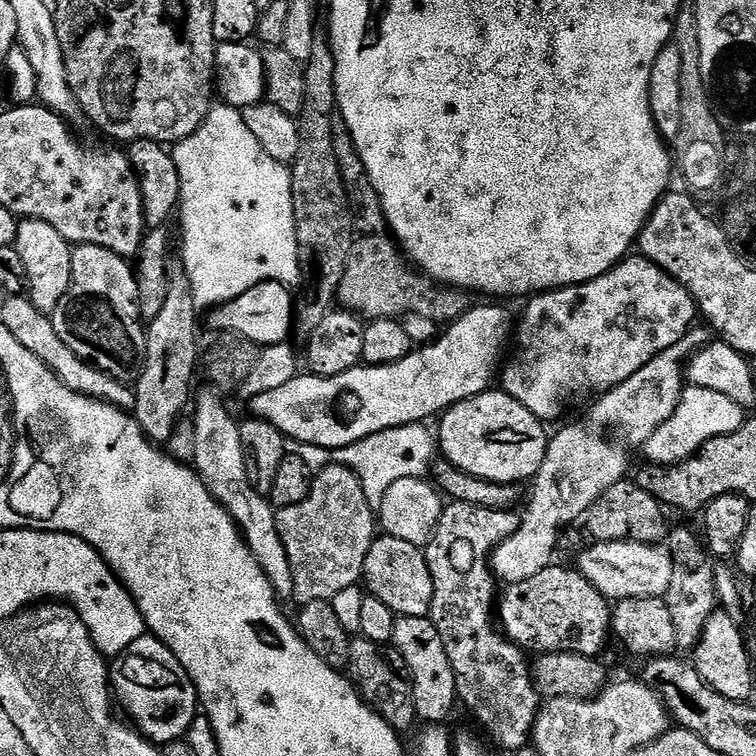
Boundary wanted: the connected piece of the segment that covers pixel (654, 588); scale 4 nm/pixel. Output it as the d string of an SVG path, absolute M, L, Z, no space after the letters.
M636 540L593 543L580 556L578 571L609 601L626 598L664 597L670 586L672 554L667 547L657 544L640 544Z

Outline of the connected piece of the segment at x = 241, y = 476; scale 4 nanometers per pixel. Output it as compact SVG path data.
M204 392L194 400L196 413L191 417L194 422L195 449L197 450L194 467L200 473L204 484L212 497L232 515L232 520L244 537L244 542L252 557L262 566L266 578L272 584L277 597L292 596L294 578L290 570L290 558L286 558L286 550L282 546L282 538L278 534L276 512L271 503L261 493L252 489L248 481L246 458L242 450L242 436L237 417L228 413L228 408L212 392Z

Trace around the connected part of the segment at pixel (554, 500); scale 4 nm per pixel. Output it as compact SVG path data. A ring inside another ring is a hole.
M698 324L690 328L670 350L656 355L625 382L607 389L586 419L551 435L546 446L546 458L542 458L542 466L534 477L532 497L528 500L528 509L520 516L518 530L503 540L490 557L491 575L501 585L523 582L552 566L560 531L579 516L580 519L587 517L599 496L629 475L628 452L624 443L639 449L658 430L658 426L674 414L684 389L680 363L712 340L711 329L702 326ZM611 432L616 436L609 436Z

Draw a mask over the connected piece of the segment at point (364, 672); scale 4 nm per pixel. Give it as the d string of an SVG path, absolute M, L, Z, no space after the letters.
M357 635L350 639L350 662L346 669L347 675L356 686L356 691L379 714L390 727L404 734L412 723L417 723L416 707L412 682L408 667L402 654L394 646L370 642L366 637Z

